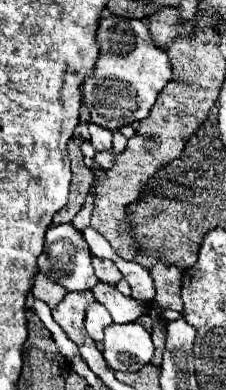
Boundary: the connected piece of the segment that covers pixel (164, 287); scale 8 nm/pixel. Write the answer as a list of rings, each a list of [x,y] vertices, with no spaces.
[[[156,264],[150,270],[156,286],[156,296],[152,304],[158,304],[160,308],[170,308],[170,310],[182,310],[182,298],[180,298],[180,270],[166,266],[166,264]]]

